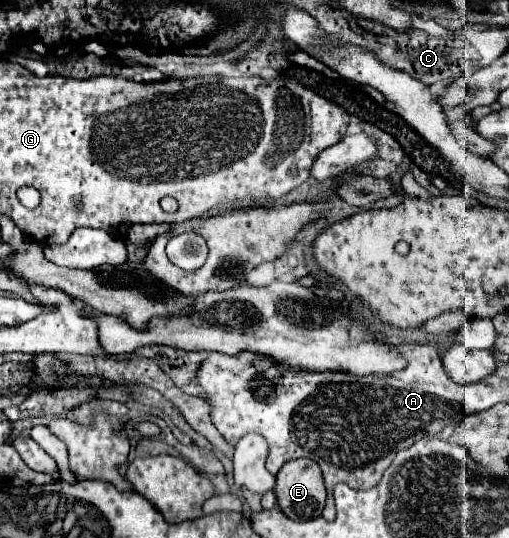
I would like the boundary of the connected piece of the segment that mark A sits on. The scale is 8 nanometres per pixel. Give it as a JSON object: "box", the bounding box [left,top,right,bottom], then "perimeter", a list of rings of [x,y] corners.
{"box":[196,345,464,521],"perimeter":[[[398,345],[398,355],[406,359],[406,367],[400,369],[400,371],[392,371],[392,373],[384,373],[380,375],[380,381],[370,381],[370,383],[362,383],[360,377],[352,375],[352,373],[342,373],[342,371],[308,371],[308,369],[290,369],[288,365],[284,363],[276,363],[276,359],[268,357],[268,355],[260,355],[260,353],[250,353],[250,351],[244,351],[244,353],[238,353],[238,355],[224,355],[224,353],[218,353],[218,351],[208,351],[208,357],[200,363],[198,371],[196,371],[196,383],[198,387],[202,389],[204,393],[204,399],[210,403],[210,417],[212,417],[212,423],[216,425],[216,429],[220,431],[220,435],[230,443],[230,445],[236,445],[244,435],[248,433],[258,433],[266,439],[268,443],[268,459],[266,459],[266,469],[276,475],[278,469],[286,463],[286,461],[292,461],[292,459],[300,459],[300,457],[306,457],[306,459],[312,459],[320,465],[320,471],[324,475],[324,485],[326,485],[326,491],[328,491],[328,499],[326,499],[326,507],[322,511],[322,517],[326,521],[334,521],[334,515],[336,515],[336,509],[334,509],[334,503],[332,503],[332,489],[338,485],[338,483],[346,483],[348,487],[352,489],[370,489],[378,483],[378,479],[382,477],[382,473],[386,471],[386,467],[392,463],[394,455],[402,449],[408,449],[412,447],[412,443],[416,443],[418,439],[422,437],[428,437],[428,435],[436,435],[440,433],[446,425],[452,423],[452,419],[456,423],[460,423],[460,419],[464,417],[464,409],[462,409],[462,403],[456,401],[456,383],[446,375],[444,367],[442,367],[442,361],[436,357],[436,347],[434,345]]]}

